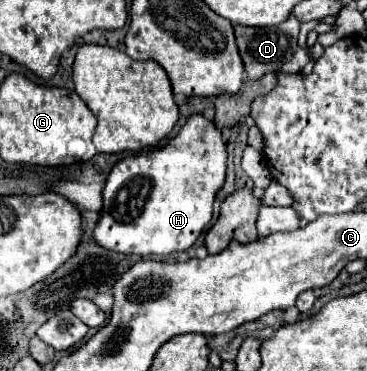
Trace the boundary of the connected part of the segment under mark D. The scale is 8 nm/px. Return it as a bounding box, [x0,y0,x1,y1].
[234,17,300,79]

